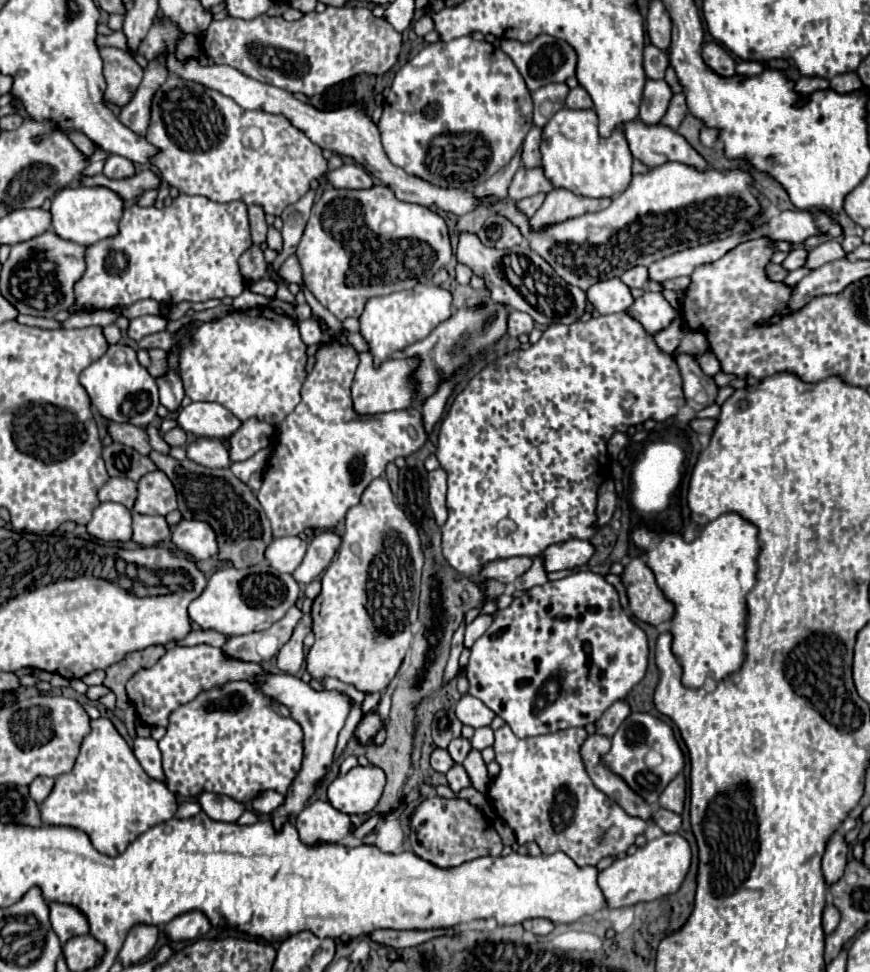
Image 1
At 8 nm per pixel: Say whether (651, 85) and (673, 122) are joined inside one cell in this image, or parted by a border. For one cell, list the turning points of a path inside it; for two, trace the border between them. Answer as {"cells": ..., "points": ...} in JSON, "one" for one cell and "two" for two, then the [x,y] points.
{"cells":"two","points":[[660,123],[660,120],[662,120],[664,114],[666,114],[666,112],[668,111],[670,102],[672,101],[672,98],[674,97],[675,93]]}

